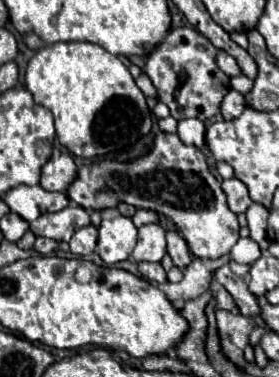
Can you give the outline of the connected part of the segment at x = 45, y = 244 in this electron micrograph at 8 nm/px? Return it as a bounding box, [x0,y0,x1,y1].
[35,238,57,254]

